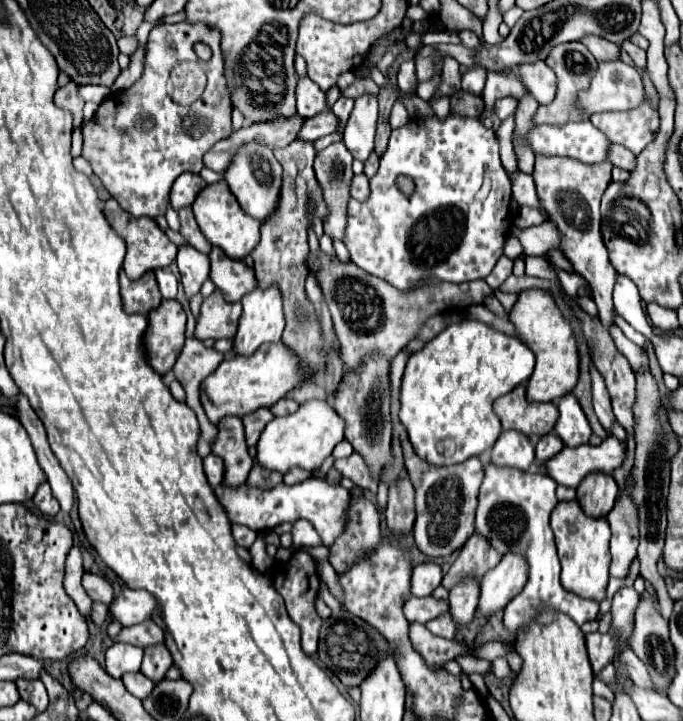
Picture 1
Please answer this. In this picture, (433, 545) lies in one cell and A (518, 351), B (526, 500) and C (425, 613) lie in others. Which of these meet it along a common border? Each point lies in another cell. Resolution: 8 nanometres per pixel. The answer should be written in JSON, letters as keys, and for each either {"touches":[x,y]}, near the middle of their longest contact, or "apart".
{"A":{"touches":[426,460]},"B":{"touches":[477,498]},"C":"apart"}

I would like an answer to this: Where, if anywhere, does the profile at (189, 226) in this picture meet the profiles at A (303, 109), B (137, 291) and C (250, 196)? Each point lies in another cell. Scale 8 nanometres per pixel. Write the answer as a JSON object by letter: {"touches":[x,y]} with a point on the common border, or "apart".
{"A":"apart","B":"apart","C":"apart"}

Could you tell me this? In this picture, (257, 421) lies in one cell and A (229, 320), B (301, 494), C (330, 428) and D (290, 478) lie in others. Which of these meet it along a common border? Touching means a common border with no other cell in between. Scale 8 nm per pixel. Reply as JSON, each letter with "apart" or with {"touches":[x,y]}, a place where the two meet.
{"A":"apart","B":"apart","C":{"touches":[262,432]},"D":"apart"}

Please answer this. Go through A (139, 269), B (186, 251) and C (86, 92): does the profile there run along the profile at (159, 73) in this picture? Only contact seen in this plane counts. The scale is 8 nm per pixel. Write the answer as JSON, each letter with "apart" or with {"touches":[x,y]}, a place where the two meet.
{"A":{"touches":[129,212]},"B":"apart","C":{"touches":[105,98]}}

